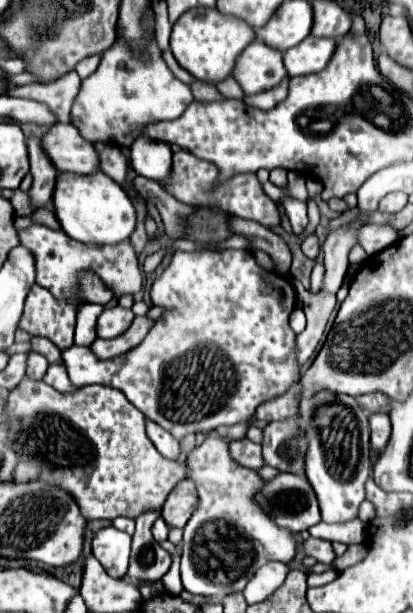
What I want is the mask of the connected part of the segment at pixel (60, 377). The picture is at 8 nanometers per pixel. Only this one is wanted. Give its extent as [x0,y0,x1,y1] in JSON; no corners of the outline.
[44,365,78,393]

